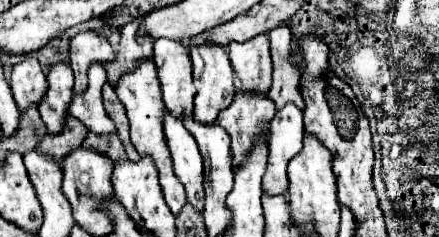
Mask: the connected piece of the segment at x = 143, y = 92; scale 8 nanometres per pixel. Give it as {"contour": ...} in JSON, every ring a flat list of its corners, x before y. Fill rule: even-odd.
{"contour":[[139,59,135,69,127,71,123,77,119,77,119,81,115,83,115,93,127,109,127,117,129,117,129,125,131,125,131,143,135,145,139,155,153,157,157,171,159,171,159,183,161,183,165,201,167,201,169,209,173,211,173,215,177,215,183,209,187,197,185,197,183,183,173,173,173,161,171,161,169,147,167,147,167,141,163,135,161,121,163,121,165,105,161,101,161,85,157,79,157,69,155,69,153,59]]}

